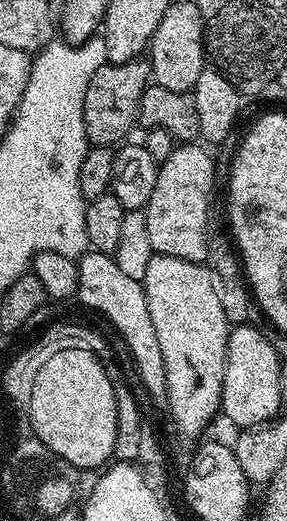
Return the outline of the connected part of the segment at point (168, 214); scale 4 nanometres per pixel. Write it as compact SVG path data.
M200 143L177 144L170 156L159 162L154 191L142 210L146 215L146 231L150 234L153 254L201 263L208 260L208 212L212 209L216 165L203 147Z

